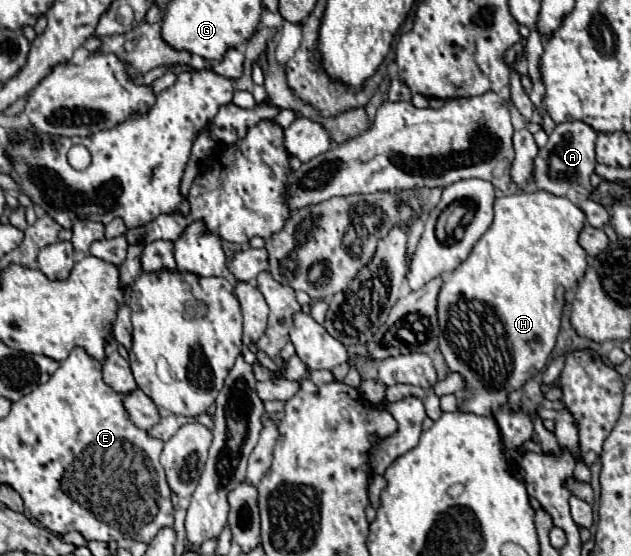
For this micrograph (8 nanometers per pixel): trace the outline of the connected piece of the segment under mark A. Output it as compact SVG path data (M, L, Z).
M580 120L558 124L554 132L548 136L548 144L540 150L538 158L534 160L536 186L556 196L564 196L570 188L574 188L582 196L588 196L592 190L590 176L596 166L596 156L594 156L596 136L598 134L594 132L594 128L590 128L586 122L580 122Z

